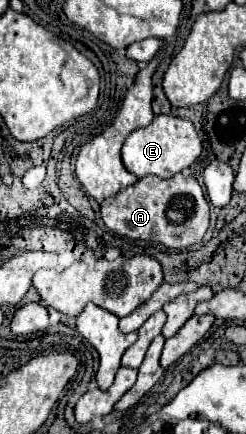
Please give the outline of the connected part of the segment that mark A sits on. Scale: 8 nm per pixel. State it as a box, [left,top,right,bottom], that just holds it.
[101,174,209,248]

